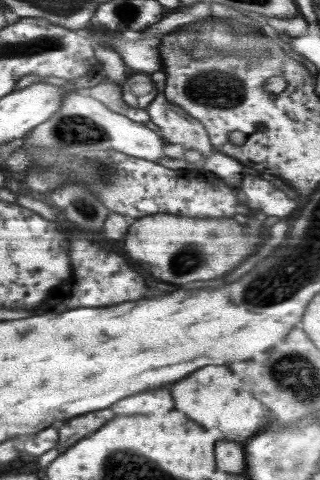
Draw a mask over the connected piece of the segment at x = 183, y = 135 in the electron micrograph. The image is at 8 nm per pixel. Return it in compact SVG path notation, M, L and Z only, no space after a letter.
M161 70L154 73L149 73L154 87L157 89L155 98L149 103L146 108L150 116L149 124L159 132L163 140L170 144L181 144L185 150L198 150L202 154L203 160L214 151L210 138L204 126L196 119L185 112L180 106L169 102L164 95L166 74Z

